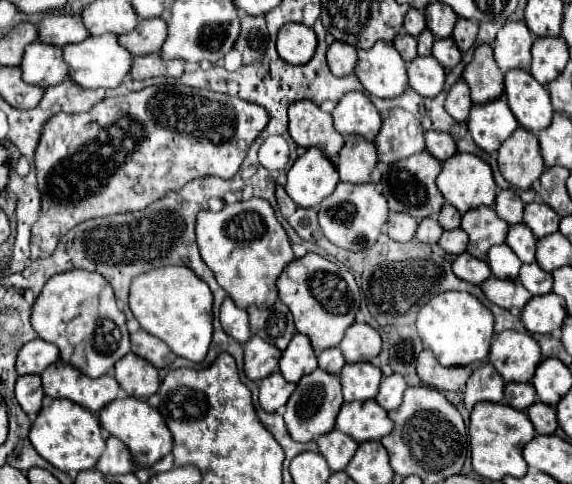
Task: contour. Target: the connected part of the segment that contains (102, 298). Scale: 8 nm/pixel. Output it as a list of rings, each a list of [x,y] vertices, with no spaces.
[[[72,269],[50,277],[34,301],[30,323],[40,339],[32,339],[18,351],[18,375],[40,375],[48,365],[62,359],[78,367],[86,377],[96,379],[106,375],[118,359],[130,353],[126,317],[116,305],[114,289],[102,275],[92,271]]]

